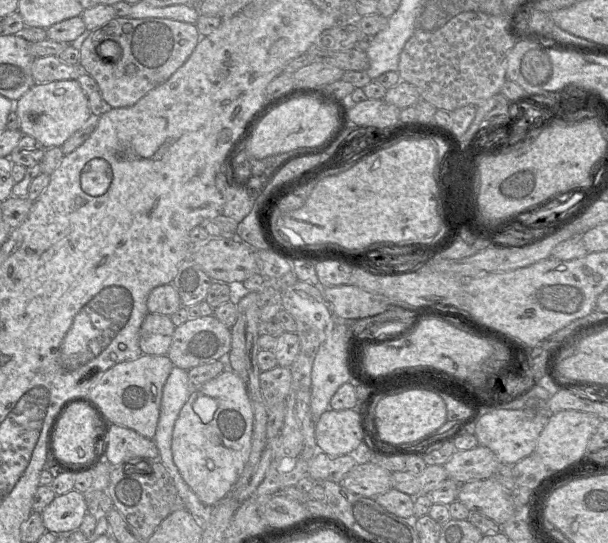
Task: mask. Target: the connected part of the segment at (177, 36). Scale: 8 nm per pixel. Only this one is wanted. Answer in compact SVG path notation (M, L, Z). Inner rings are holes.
M116 17L105 25L88 33L83 41L79 63L98 84L106 107L122 108L134 105L149 91L162 84L181 67L196 48L201 35L196 24L181 22L168 18L148 17L134 19L130 17ZM105 40L114 40L122 48L120 58L114 63L105 63L97 54L97 47Z

